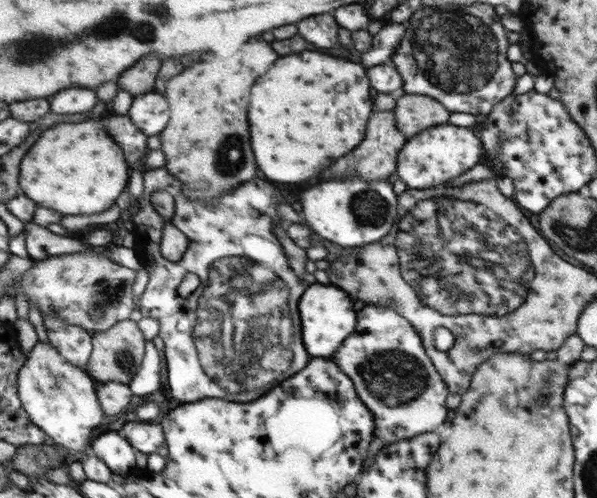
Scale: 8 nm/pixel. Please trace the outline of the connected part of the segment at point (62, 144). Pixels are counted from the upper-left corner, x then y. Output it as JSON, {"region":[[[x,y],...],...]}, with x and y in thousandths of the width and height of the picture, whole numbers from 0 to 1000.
{"region":[[[152,235],[139,247],[102,247],[72,267],[72,275],[52,295],[35,331],[35,371],[39,384],[62,404],[65,414],[95,420],[112,432],[162,432],[193,412],[199,392],[213,384],[216,367],[216,331],[209,323],[206,299],[179,267],[173,235]]]}

